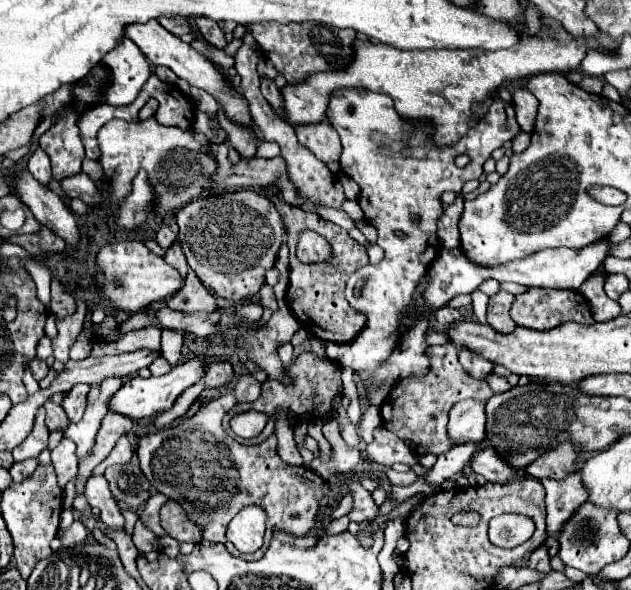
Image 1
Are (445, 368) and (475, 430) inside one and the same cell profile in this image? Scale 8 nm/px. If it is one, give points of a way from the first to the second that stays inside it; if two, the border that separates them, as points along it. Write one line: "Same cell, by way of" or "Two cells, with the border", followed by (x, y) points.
Two cells, with the border (455, 445), (448, 432), (451, 409), (459, 401), (467, 399), (487, 400)

